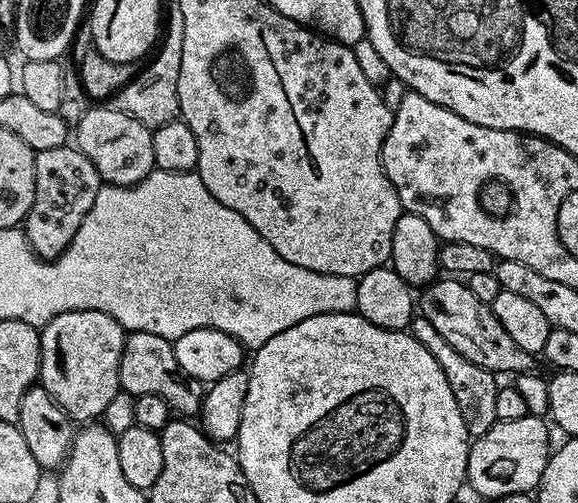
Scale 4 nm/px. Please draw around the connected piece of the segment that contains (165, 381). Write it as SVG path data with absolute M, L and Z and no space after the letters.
M133 332L125 335L120 359L120 386L123 391L134 397L158 394L158 398L165 400L173 413L184 418L192 418L200 411L204 392L199 383L190 383L188 377L180 371L172 345L173 341L158 338L158 334Z

